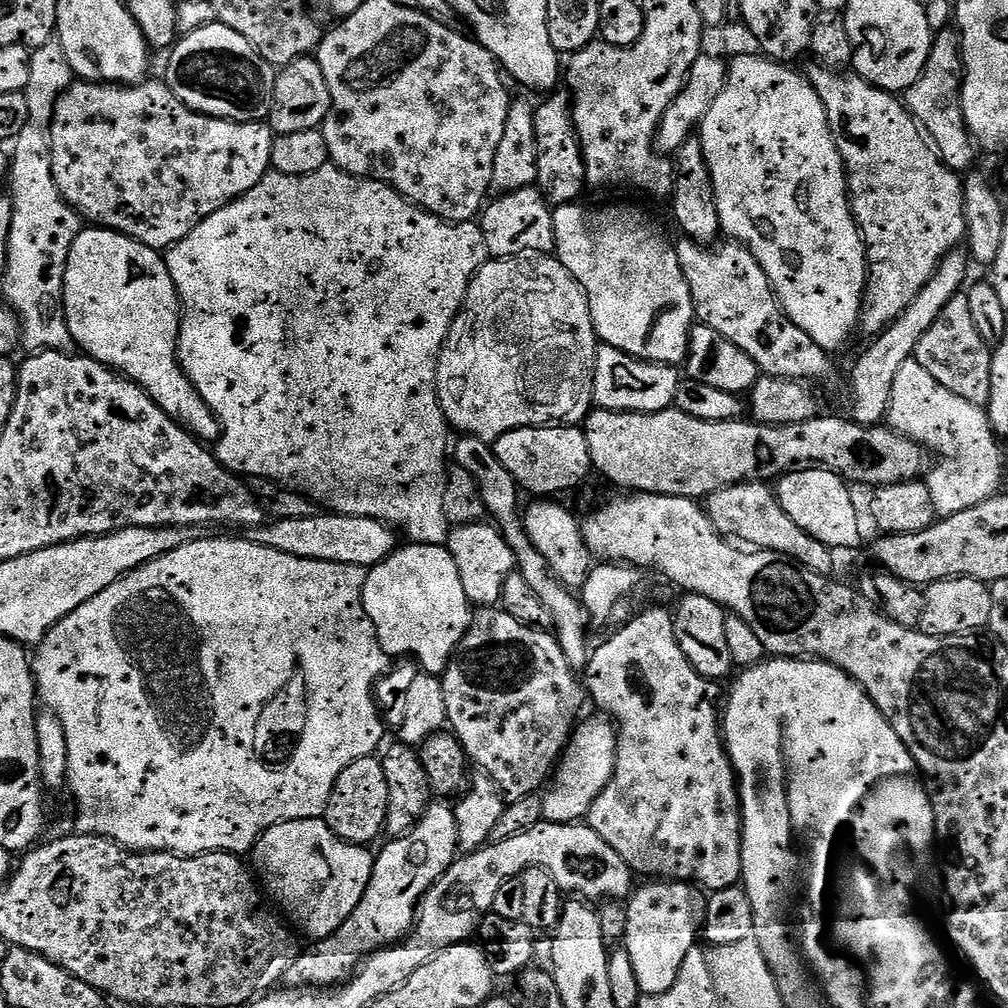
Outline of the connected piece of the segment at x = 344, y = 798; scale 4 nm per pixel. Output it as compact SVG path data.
M375 755L358 758L358 762L350 762L342 774L334 782L334 790L330 794L328 809L323 819L327 820L330 830L343 840L352 844L371 845L376 835L384 832L384 823L388 813L388 783L382 770L380 760Z

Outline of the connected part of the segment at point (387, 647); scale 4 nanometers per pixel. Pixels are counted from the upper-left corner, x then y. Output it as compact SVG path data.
M411 542L397 547L382 562L367 569L368 577L364 583L362 602L366 614L376 631L378 642L389 658L413 656L419 667L431 676L443 677L444 667L452 661L456 648L468 633L468 626L474 615L473 605L462 590L462 578L458 574L458 562L443 544L413 544Z

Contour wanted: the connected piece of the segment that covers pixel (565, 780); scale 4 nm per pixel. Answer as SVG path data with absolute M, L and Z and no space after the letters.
M595 714L588 721L577 723L572 737L564 748L560 763L556 765L543 793L544 820L549 824L570 824L585 819L598 794L610 782L616 765L615 723L603 714Z

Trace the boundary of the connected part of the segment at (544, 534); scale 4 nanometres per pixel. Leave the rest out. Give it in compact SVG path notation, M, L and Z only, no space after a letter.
M536 498L532 505L522 512L524 529L542 558L546 558L546 566L552 571L552 576L569 590L583 589L588 573L594 567L592 551L586 546L584 536L580 533L581 521L564 504L559 504L556 498Z

